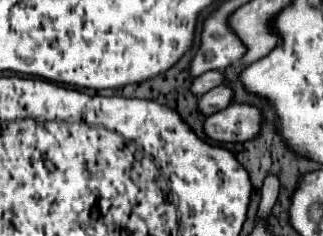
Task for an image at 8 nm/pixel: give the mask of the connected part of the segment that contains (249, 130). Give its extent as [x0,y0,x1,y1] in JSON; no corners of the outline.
[203,104,261,142]

